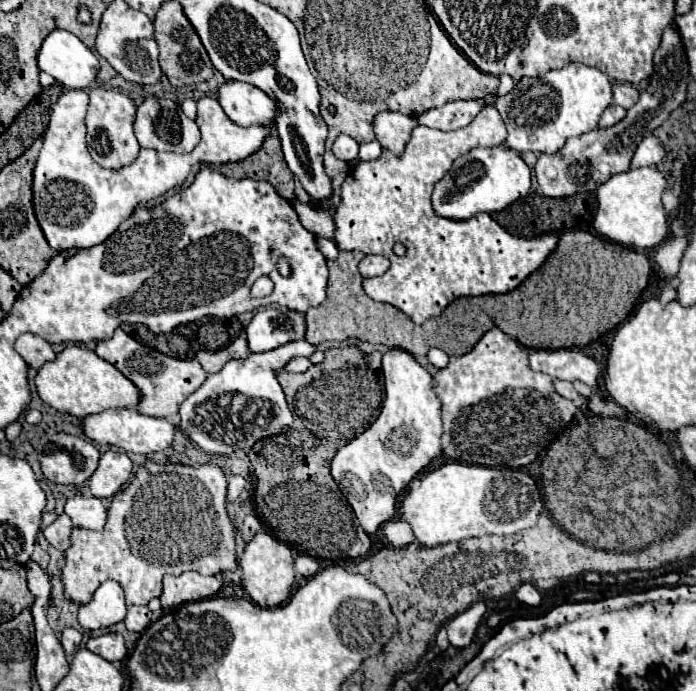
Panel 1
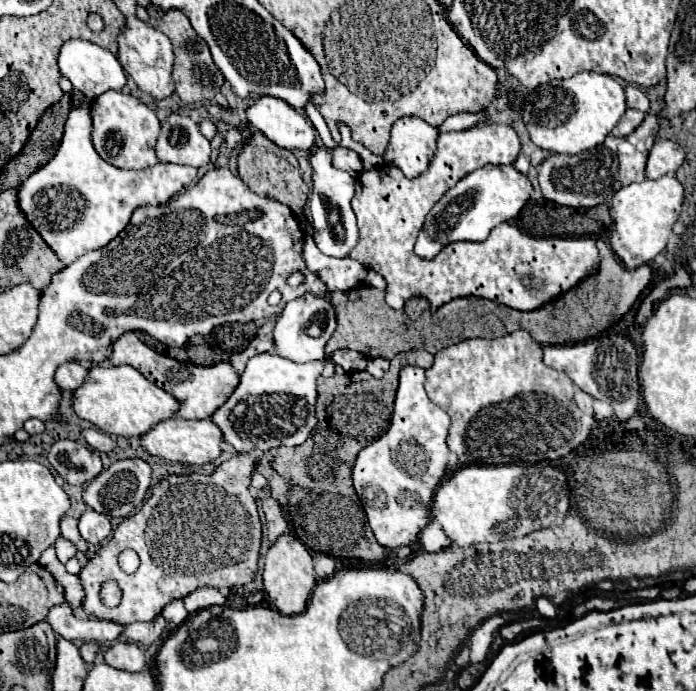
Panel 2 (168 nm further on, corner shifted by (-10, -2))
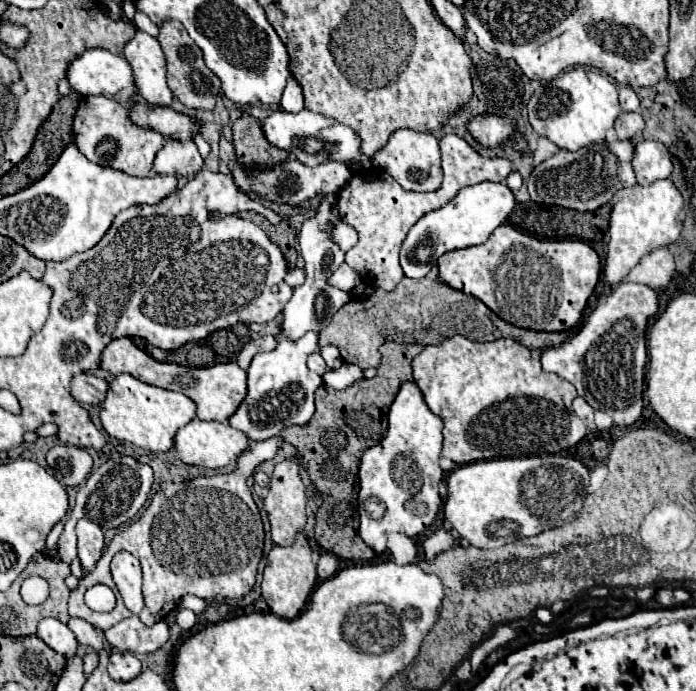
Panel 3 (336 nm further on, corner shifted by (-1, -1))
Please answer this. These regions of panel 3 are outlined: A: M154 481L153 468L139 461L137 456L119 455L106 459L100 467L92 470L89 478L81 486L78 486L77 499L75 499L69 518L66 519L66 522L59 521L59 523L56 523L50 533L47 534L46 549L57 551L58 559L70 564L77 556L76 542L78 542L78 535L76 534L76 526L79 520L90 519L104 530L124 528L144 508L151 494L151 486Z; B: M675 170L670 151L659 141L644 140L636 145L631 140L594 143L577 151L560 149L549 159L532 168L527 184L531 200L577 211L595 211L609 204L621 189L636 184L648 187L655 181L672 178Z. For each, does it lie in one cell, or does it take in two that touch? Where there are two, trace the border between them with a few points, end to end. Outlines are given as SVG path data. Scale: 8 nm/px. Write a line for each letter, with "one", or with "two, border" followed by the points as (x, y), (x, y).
A: two, border (64, 522), (63, 530), (57, 541), (56, 550)
B: two, border (634, 145), (630, 164), (636, 183)

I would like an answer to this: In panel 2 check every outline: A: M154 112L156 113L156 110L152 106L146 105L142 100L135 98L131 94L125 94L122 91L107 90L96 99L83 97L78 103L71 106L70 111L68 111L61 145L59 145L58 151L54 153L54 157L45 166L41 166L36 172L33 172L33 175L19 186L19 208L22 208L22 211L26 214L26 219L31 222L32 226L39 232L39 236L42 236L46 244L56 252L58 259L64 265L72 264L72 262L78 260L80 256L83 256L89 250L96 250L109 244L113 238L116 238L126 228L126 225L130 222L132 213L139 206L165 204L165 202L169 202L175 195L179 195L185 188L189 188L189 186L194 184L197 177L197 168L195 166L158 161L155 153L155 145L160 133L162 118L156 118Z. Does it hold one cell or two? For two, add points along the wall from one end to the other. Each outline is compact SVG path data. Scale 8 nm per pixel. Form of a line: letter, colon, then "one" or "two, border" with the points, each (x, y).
A: two, border (93, 99), (89, 106), (91, 141), (102, 158), (117, 167), (134, 170), (158, 162)

